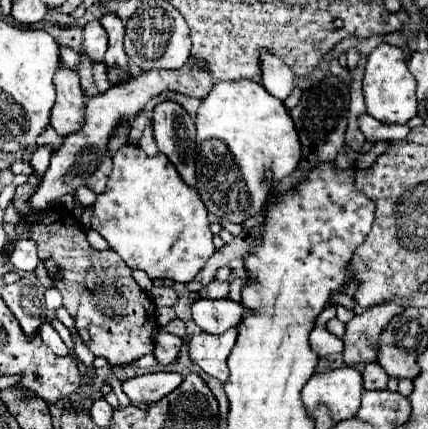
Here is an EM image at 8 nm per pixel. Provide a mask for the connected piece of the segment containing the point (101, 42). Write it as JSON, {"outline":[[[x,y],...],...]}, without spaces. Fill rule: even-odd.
{"outline":[[[98,20],[94,22],[88,22],[86,28],[84,28],[84,52],[100,62],[104,58],[108,50],[108,36],[106,36],[106,30],[102,28],[102,24]]]}

